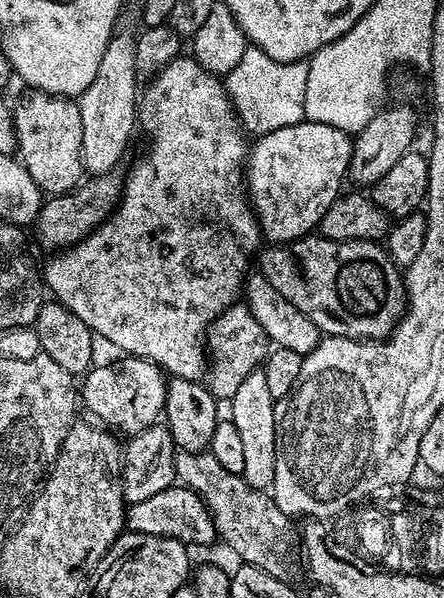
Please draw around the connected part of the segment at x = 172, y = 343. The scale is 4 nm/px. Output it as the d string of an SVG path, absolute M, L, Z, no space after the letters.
M178 57L167 64L163 70L152 76L149 88L142 90L139 95L139 115L146 119L145 131L149 134L149 152L129 171L129 176L123 179L123 190L115 210L100 226L94 228L81 242L74 244L60 253L54 254L53 260L43 267L43 283L56 302L61 303L83 325L87 325L98 340L106 339L113 347L118 347L121 353L129 357L150 359L157 364L166 376L175 379L200 380L207 371L207 355L203 350L203 336L209 326L222 315L227 308L238 302L243 291L243 284L250 270L249 259L241 252L241 243L237 239L262 238L261 228L251 207L241 207L241 203L233 203L229 199L229 191L233 191L233 167L243 167L247 155L246 136L243 134L241 120L234 111L233 102L226 91L226 84L218 76L211 74L203 65L199 65L192 57Z

